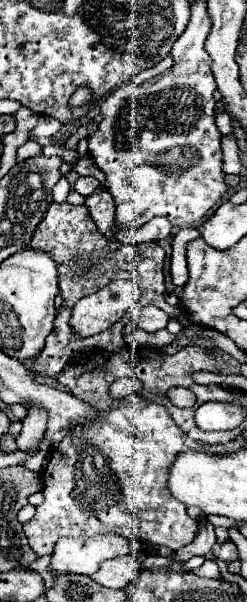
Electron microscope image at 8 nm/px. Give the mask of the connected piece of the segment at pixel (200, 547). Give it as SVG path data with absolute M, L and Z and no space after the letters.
M200 523L200 531L198 537L194 539L194 545L182 547L180 551L176 551L171 557L172 561L188 561L194 555L208 555L212 551L216 543L216 535L214 535L214 527L210 523Z

